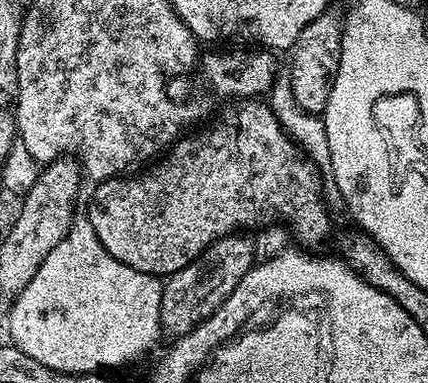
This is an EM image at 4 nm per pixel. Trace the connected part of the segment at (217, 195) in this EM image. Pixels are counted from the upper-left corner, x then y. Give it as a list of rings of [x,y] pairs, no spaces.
[[[244,98],[231,103],[215,116],[211,126],[203,125],[198,128],[203,130],[195,129],[179,138],[146,168],[151,170],[108,178],[93,187],[88,217],[100,244],[116,260],[140,272],[169,276],[192,264],[216,240],[271,220],[285,223],[293,241],[302,248],[314,248],[310,246],[320,245],[329,236],[332,218],[322,203],[322,178],[312,159],[287,134],[265,101]]]

